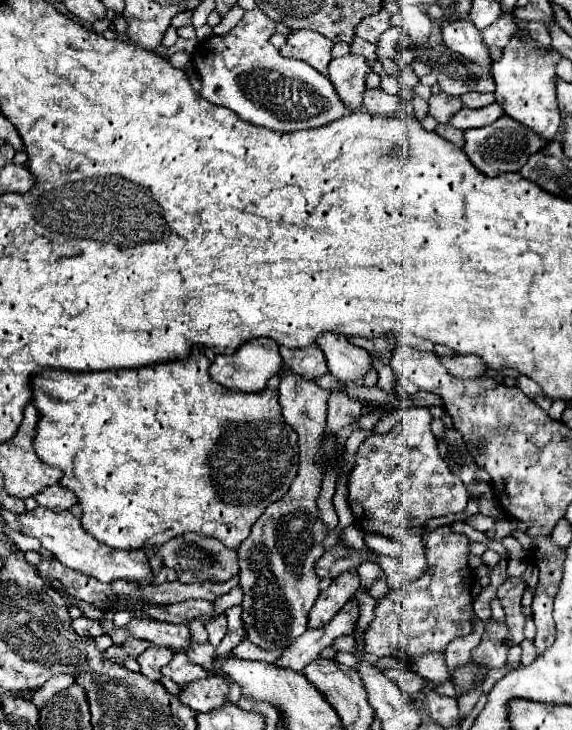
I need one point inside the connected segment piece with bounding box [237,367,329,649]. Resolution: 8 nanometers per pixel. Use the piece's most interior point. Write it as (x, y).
(276, 561)

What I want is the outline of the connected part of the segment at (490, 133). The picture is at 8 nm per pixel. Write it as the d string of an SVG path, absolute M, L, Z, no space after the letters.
M503 115L499 117L495 123L487 125L487 127L479 127L479 129L467 129L465 131L465 147L463 151L467 153L467 157L471 159L471 163L485 175L489 177L497 177L501 173L509 173L509 171L519 171L525 161L537 153L541 147L545 145L545 141L533 133L531 129L527 129L525 125L517 123L515 119Z

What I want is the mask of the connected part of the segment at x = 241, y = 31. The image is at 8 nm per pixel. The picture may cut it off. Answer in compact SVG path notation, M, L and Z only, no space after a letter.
M261 9L245 11L243 19L227 33L227 35L213 35L205 41L201 41L193 53L193 67L197 69L201 77L201 91L199 95L215 105L229 107L235 111L241 119L261 125L273 131L301 131L301 129L313 129L327 125L347 113L351 113L341 99L337 97L331 81L317 73L311 65L305 65L301 61L293 61L283 57L273 45L271 35L276 32L276 23L269 19Z

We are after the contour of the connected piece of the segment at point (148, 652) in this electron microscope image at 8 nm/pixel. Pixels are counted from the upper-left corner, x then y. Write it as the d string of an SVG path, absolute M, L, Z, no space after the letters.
M149 645L141 655L139 655L139 667L141 673L151 679L151 681L159 681L161 677L161 667L167 665L173 657L171 649L165 647L157 647L157 645Z

